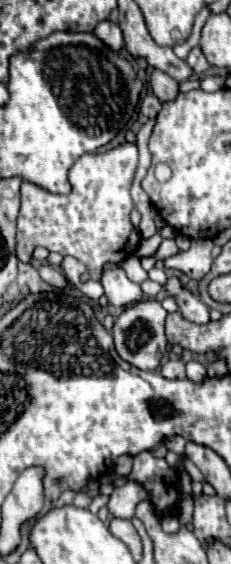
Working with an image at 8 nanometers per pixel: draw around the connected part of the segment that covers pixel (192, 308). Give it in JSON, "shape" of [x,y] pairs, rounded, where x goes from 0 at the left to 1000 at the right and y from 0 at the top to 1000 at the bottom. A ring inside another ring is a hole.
{"shape":[[[762,491],[727,495],[719,516],[727,516],[745,527],[762,527],[771,544],[779,544],[779,555],[788,555],[797,566],[814,566],[814,569],[831,569],[831,573],[857,573],[857,576],[883,576],[883,573],[909,569],[909,551],[900,551],[900,544],[892,544],[857,527],[840,527],[805,509],[788,509]]]}

